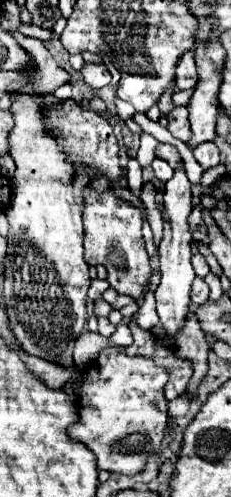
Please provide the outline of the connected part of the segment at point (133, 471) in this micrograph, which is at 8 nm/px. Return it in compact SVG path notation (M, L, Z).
M105 347L99 351L93 365L83 371L81 393L77 397L79 405L79 421L67 427L67 433L85 443L97 457L97 469L105 469L109 473L123 473L123 475L137 475L143 471L147 457L159 449L161 439L167 429L167 399L163 395L163 387L167 383L165 367L157 365L145 357L127 357L123 347Z

